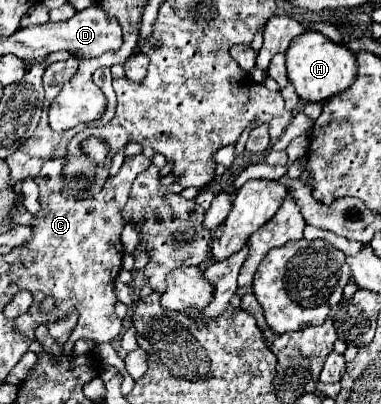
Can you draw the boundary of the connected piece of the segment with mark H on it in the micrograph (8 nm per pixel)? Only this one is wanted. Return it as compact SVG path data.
M306 31L290 43L290 49L286 53L286 67L288 79L294 85L300 99L322 101L348 89L354 83L358 65L356 55L350 49L346 49L346 45L338 45L318 31Z

